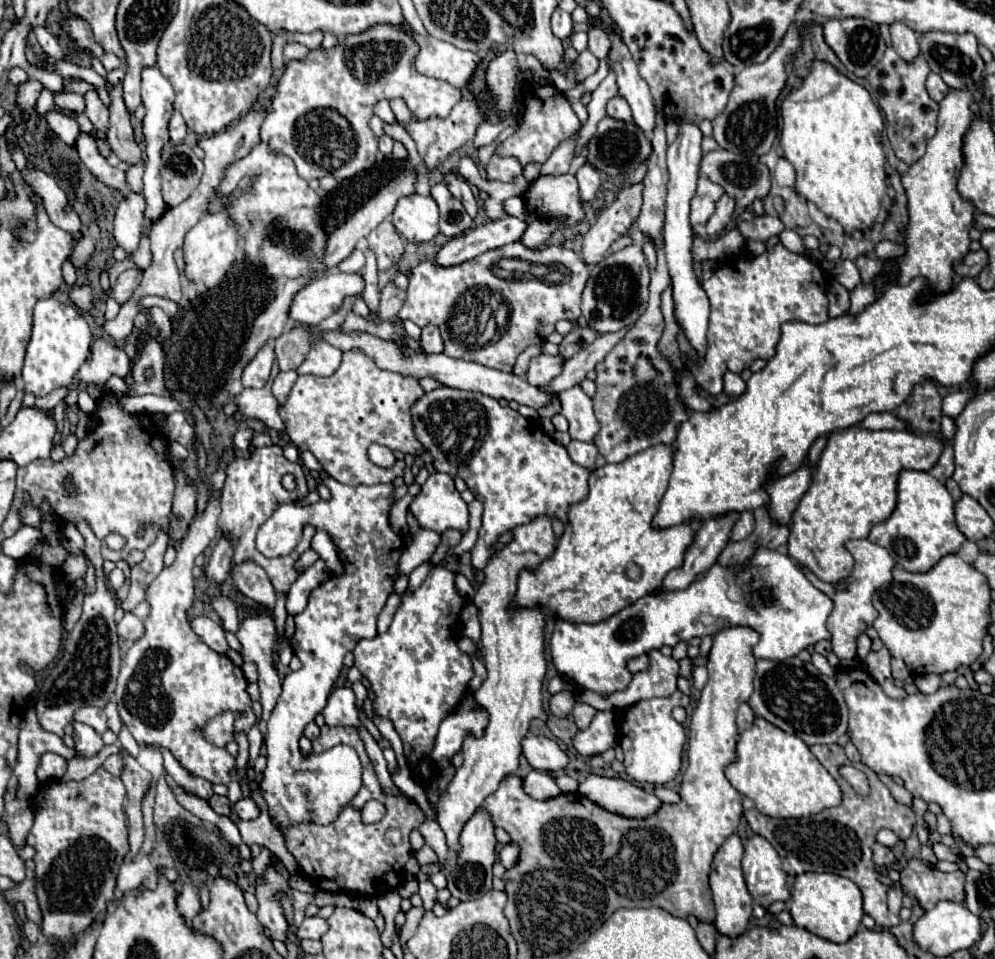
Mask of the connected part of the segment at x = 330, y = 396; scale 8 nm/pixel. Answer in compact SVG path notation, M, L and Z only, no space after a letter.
M347 351L343 353L341 367L331 377L301 375L287 401L279 407L279 415L297 449L309 449L323 469L339 483L393 483L393 479L404 475L405 462L396 460L389 469L379 467L369 461L367 447L371 443L381 443L401 453L421 455L423 447L417 443L413 435L413 423L409 419L409 407L413 399L419 399L421 395L423 389L419 387L417 379L381 371L361 351Z

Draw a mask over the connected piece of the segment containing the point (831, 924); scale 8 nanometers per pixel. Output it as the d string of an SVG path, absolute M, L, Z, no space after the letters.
M805 873L795 879L795 887L789 901L789 913L797 927L807 929L809 933L833 941L849 941L863 919L863 897L859 887L841 875L835 873Z

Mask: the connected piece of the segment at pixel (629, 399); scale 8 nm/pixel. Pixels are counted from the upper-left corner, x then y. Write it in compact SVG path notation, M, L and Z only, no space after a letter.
M661 235L657 241L657 267L651 269L651 297L645 313L635 321L609 355L597 363L597 393L593 397L593 411L601 425L593 443L607 463L621 463L631 455L637 455L655 445L671 445L677 435L677 425L687 419L683 405L677 401L677 383L673 379L673 369L669 361L657 351L657 341L663 333L663 315L659 309L661 291L669 283L665 251L661 245Z

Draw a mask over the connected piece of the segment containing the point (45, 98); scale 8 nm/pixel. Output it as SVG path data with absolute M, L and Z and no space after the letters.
M43 89L41 95L39 95L39 101L37 101L37 117L39 117L39 121L45 119L47 109L55 111L55 103L53 103L53 93L47 91L47 89Z

